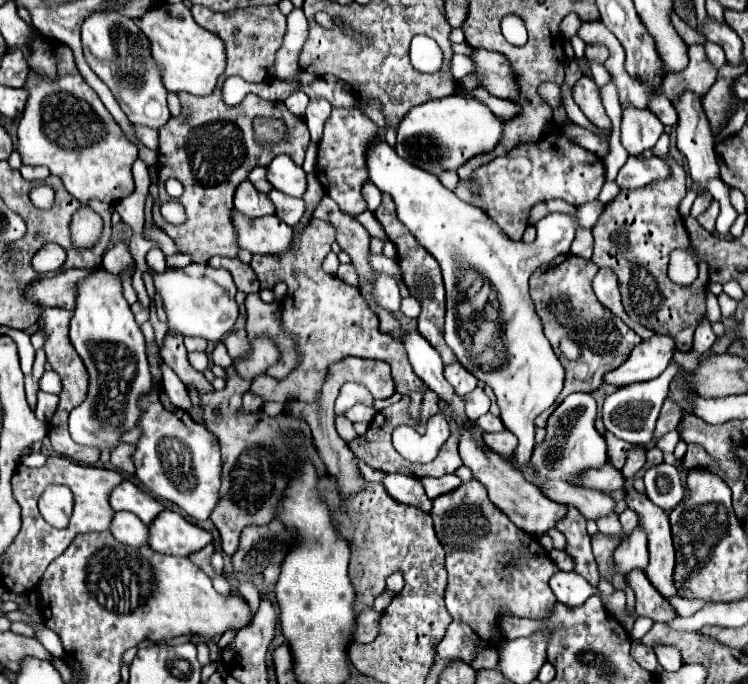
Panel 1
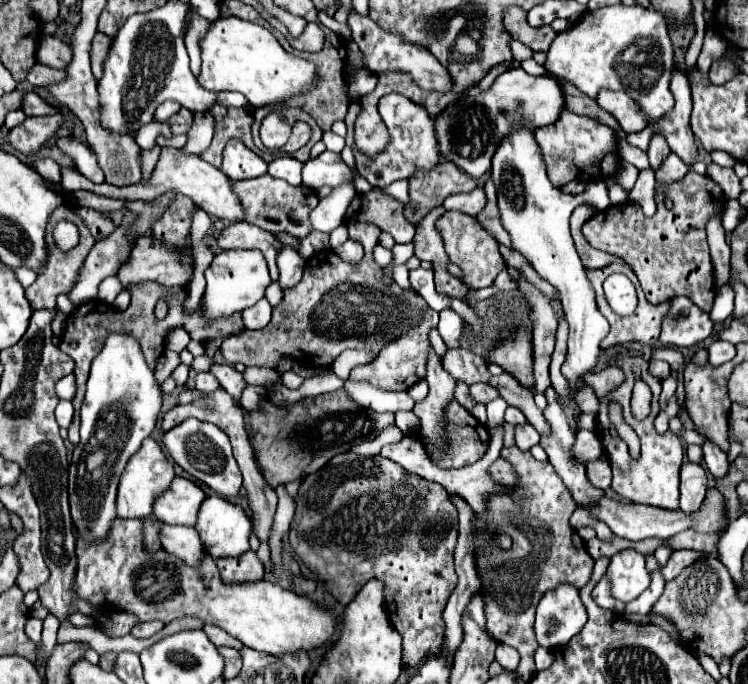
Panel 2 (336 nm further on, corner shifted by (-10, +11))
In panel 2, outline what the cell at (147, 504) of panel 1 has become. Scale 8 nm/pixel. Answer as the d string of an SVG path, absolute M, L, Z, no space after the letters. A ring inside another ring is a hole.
M175 477L171 487L155 501L153 515L167 525L193 527L201 503L207 499L205 491L183 477Z

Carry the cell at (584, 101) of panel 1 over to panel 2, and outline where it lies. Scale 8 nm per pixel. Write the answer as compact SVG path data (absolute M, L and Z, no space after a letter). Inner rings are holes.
M601 91L597 97L597 103L619 121L625 133L643 131L649 125L647 115L623 91Z

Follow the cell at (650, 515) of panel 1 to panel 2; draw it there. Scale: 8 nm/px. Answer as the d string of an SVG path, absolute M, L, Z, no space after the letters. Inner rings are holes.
M641 355L639 357L619 357L619 359L611 359L607 363L607 367L619 367L623 369L625 373L625 381L615 387L613 391L609 391L605 397L599 399L599 413L597 413L597 427L595 427L595 433L603 445L603 453L607 455L609 459L609 465L613 469L613 481L611 481L611 489L621 495L623 499L631 501L631 503L643 503L643 505L657 505L657 507L663 507L663 509L679 509L679 469L681 469L681 463L683 463L683 441L677 433L673 431L667 431L665 435L659 435L655 429L653 429L653 421L659 413L659 395L661 395L661 379L653 377L649 373L649 361L643 359ZM637 363L643 371L643 381L651 387L653 391L653 407L651 407L651 415L643 421L637 421L633 415L631 415L631 407L629 407L629 399L631 399L631 391L633 391L633 383L635 383L635 377L631 373L631 365ZM609 401L619 401L623 405L623 417L625 421L633 427L633 431L639 435L641 439L641 455L639 459L633 459L629 455L629 449L627 449L627 443L617 435L613 423L609 421L607 417L607 407L609 407Z

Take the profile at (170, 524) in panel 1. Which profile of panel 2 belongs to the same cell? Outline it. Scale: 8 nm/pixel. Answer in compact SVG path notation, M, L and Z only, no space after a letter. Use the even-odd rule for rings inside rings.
M207 497L199 509L199 519L197 519L197 533L203 539L203 545L207 547L209 555L213 559L219 557L239 557L241 553L247 553L249 549L249 535L251 535L251 519L247 517L247 513L243 511L241 505L229 503L223 497Z

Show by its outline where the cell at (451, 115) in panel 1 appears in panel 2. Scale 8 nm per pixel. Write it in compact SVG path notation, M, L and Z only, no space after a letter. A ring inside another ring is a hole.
M521 67L501 73L493 87L485 93L473 91L471 95L451 103L437 119L437 141L441 157L455 163L473 179L479 179L491 169L491 157L499 141L511 131L513 125L537 129L551 125L565 109L563 87L551 75L533 77Z

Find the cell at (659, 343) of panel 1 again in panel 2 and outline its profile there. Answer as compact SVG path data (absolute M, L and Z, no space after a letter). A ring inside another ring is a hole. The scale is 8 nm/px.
M675 297L671 311L663 319L659 343L665 347L693 347L707 339L713 331L709 313L701 311L687 297Z

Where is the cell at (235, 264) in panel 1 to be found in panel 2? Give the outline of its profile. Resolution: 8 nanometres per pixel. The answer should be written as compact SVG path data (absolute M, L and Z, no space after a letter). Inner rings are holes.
M239 221L239 223L227 225L221 231L217 243L225 251L227 249L259 249L259 251L263 251L263 255L265 255L265 259L269 263L271 279L277 281L277 277L279 277L277 255L283 249L283 243L275 235L271 235L271 233L267 233L267 231L263 231L263 229L255 227L255 225L247 225L245 221L243 223Z

